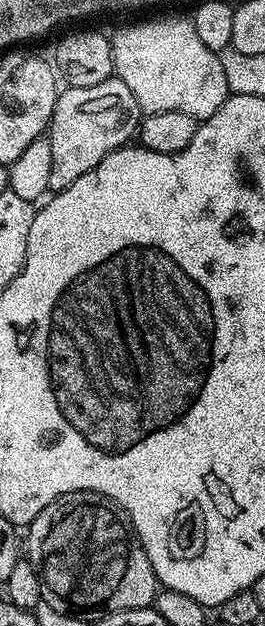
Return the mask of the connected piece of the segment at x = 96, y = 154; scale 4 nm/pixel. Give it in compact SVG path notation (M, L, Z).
M107 77L94 87L68 87L57 96L52 112L52 122L48 125L46 136L50 151L54 154L54 163L50 170L50 190L60 193L74 179L82 179L86 171L98 167L106 155L115 149L125 148L128 141L137 136L141 125L140 104L134 99L134 91L126 87L119 77Z

